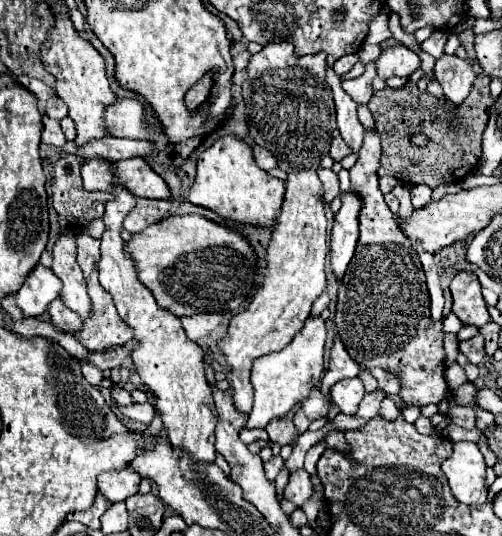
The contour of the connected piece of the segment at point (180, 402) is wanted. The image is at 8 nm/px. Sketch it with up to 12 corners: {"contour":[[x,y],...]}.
{"contour":[[80,157],[102,217],[100,285],[140,343],[172,447],[214,463],[218,411],[202,347],[158,305],[124,251],[138,197],[116,161]]}

